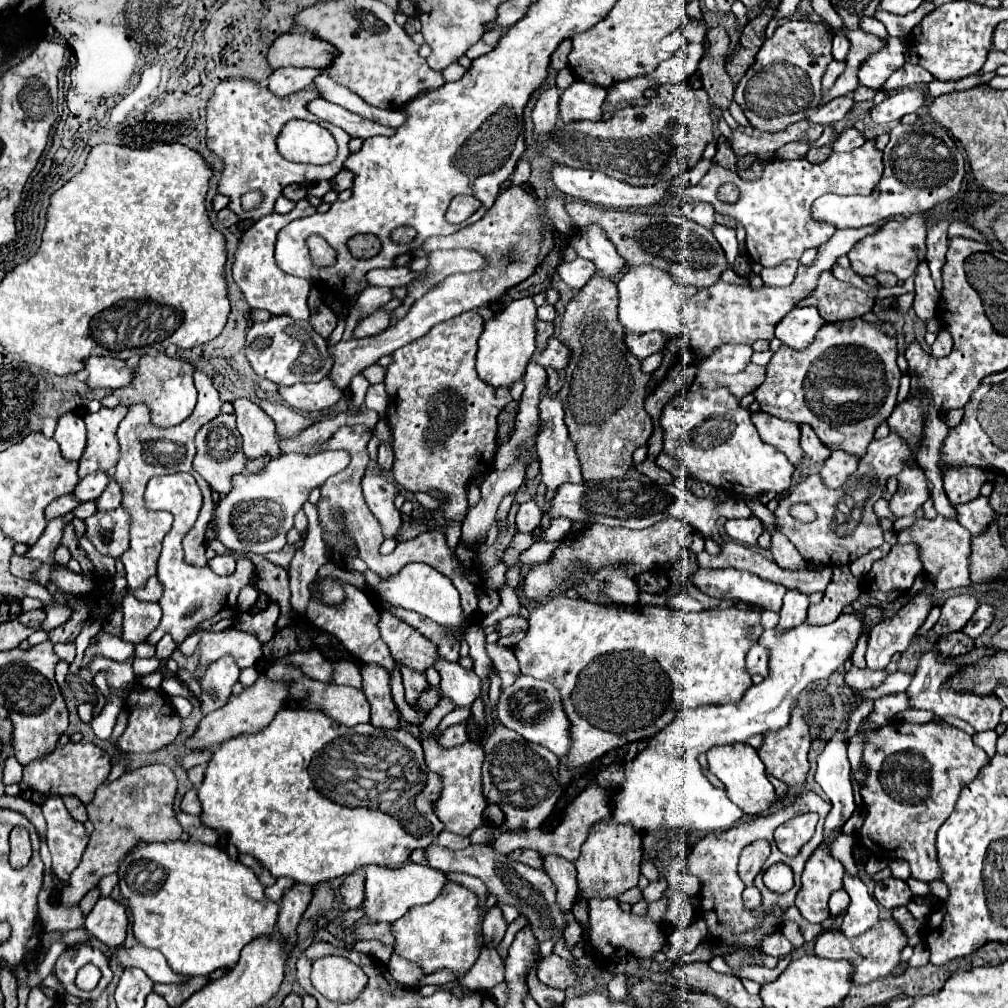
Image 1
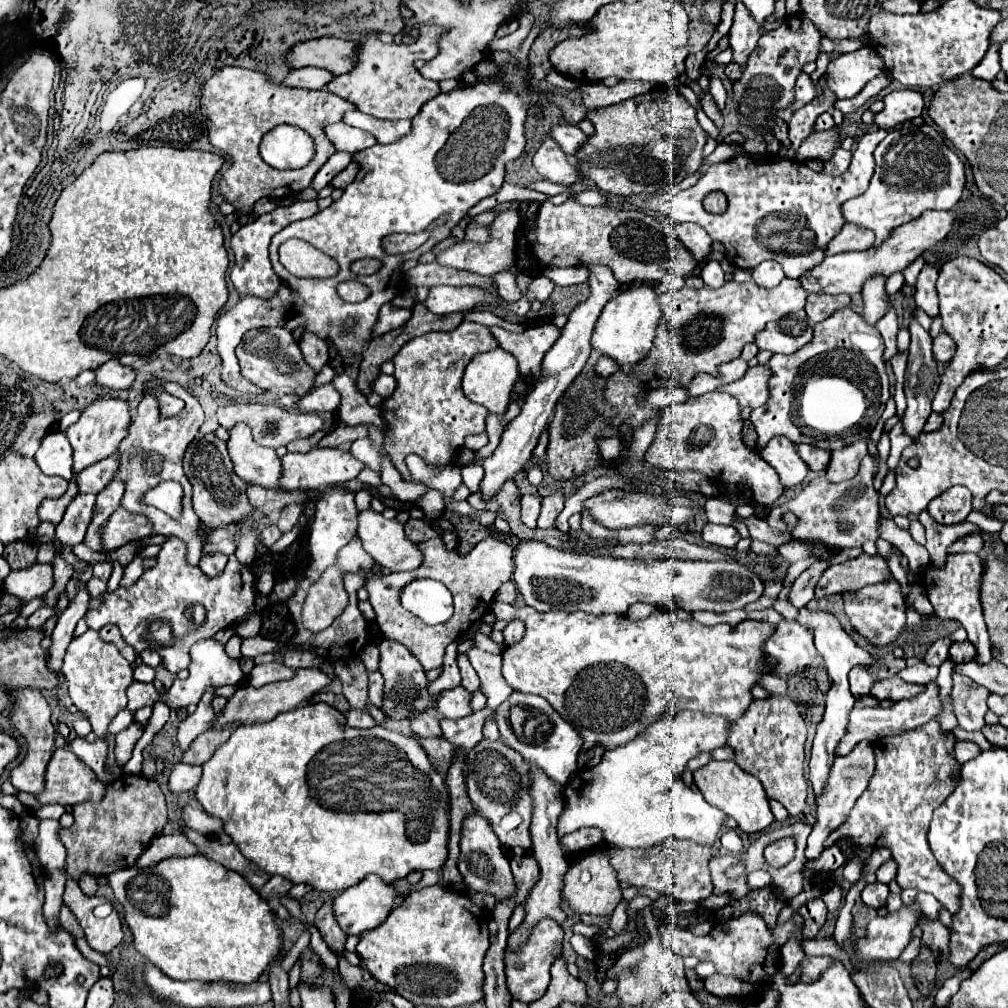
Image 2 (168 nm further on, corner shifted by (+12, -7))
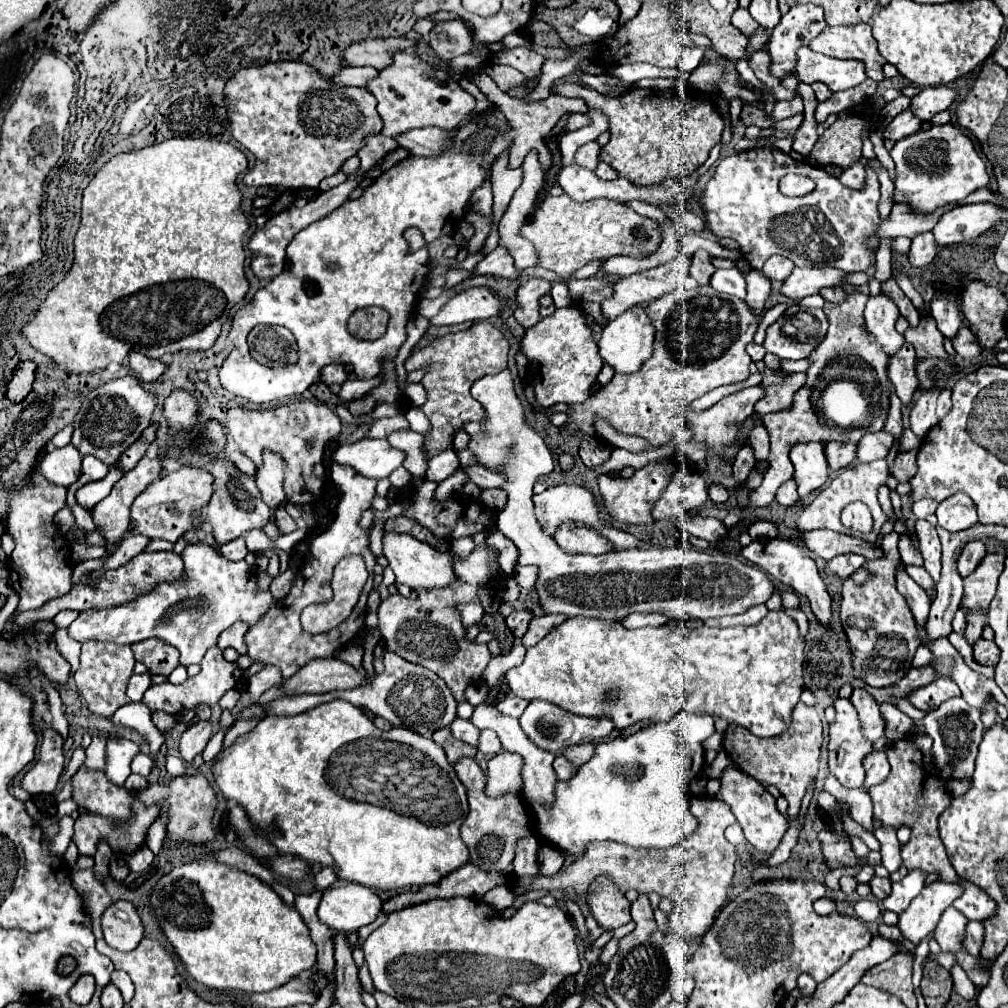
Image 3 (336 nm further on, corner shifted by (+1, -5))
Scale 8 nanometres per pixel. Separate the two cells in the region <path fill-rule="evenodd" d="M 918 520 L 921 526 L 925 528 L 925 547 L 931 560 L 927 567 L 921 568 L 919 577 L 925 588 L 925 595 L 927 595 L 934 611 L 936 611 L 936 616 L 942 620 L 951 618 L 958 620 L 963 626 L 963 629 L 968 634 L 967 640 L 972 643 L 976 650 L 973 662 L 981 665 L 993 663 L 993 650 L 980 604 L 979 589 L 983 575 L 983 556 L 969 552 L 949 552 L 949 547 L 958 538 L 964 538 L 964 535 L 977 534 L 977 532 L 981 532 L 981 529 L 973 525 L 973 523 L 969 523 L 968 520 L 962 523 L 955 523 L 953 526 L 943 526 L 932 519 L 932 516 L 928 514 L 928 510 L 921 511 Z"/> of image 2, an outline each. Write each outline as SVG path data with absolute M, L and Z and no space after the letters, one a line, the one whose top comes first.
M928 510L921 511L918 520L921 526L925 528L925 547L933 566L943 566L949 552L949 547L958 538L964 538L964 535L981 532L978 526L969 523L968 520L962 523L955 523L953 526L943 526L932 519L932 516L928 514Z
M948 552L943 566L933 566L933 563L929 562L927 567L921 568L919 573L920 581L925 588L925 595L932 603L936 616L942 620L951 618L958 620L968 634L967 640L976 650L973 662L989 665L993 663L993 650L980 604L979 589L982 575L983 556L969 552Z

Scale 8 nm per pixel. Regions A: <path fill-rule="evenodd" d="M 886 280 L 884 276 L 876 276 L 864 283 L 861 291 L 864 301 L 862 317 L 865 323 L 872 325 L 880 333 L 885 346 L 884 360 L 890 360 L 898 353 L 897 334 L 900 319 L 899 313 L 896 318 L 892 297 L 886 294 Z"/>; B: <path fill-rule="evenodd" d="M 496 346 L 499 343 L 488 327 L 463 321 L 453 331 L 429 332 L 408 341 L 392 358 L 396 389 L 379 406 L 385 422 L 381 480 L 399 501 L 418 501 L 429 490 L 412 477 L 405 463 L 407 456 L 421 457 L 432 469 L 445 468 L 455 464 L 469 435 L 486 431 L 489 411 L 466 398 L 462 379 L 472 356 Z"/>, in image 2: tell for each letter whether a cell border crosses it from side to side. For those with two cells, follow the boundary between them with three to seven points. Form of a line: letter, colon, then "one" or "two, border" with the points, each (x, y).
A: two, border (888, 297), (884, 300), (886, 310), (872, 325)
B: two, border (383, 452), (387, 454), (391, 464), (402, 477), (408, 480), (413, 479)

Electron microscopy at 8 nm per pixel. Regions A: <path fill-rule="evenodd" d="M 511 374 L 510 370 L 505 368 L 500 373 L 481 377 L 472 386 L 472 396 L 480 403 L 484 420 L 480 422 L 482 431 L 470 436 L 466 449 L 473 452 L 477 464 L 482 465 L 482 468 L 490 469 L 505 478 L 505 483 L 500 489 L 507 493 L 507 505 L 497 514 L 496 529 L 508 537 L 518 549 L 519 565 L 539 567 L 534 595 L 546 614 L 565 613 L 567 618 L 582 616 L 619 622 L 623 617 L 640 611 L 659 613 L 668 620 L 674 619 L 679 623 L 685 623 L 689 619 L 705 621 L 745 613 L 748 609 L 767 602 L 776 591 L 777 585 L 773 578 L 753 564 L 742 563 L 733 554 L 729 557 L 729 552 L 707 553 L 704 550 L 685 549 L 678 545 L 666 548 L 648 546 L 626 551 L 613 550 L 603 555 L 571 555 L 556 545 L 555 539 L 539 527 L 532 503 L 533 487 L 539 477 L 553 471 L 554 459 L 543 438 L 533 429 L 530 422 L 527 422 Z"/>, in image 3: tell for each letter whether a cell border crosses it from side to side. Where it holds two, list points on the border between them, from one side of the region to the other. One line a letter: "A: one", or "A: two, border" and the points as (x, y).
A: one

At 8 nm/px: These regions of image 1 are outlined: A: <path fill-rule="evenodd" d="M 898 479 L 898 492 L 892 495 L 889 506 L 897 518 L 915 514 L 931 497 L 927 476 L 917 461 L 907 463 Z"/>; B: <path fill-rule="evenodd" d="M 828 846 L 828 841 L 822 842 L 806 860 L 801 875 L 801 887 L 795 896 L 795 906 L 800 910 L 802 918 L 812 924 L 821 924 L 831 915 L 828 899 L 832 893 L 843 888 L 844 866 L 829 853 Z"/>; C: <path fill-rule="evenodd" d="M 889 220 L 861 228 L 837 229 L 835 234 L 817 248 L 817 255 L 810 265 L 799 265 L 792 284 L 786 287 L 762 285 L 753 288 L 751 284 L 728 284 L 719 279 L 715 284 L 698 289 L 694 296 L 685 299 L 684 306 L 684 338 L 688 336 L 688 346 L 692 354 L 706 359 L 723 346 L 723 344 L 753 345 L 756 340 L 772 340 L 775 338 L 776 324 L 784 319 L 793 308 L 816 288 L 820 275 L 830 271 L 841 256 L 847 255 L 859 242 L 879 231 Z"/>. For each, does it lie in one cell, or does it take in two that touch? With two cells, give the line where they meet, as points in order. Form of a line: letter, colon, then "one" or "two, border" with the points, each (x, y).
A: one
B: one
C: one

